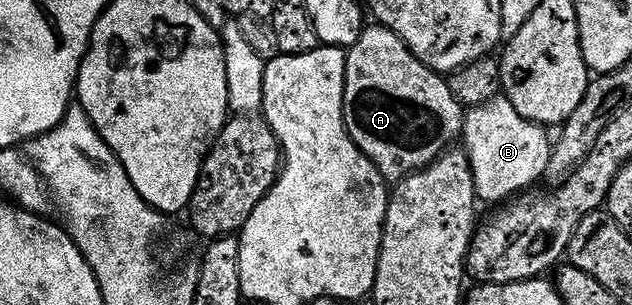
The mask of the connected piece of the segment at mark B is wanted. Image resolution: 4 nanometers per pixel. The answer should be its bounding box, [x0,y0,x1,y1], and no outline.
[465,98,553,206]

